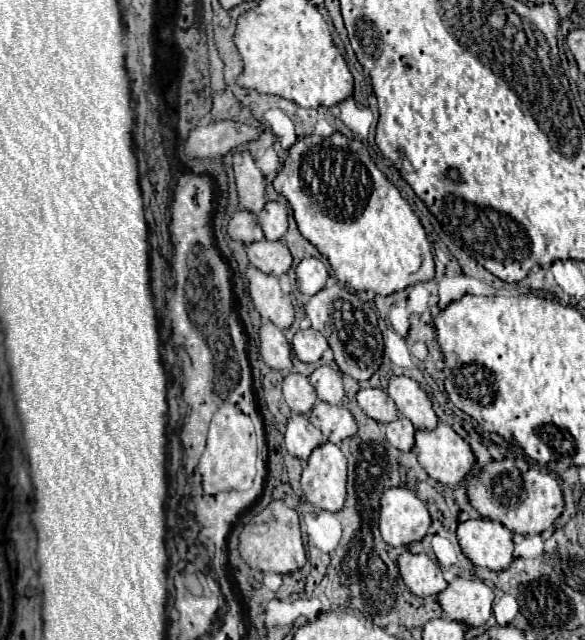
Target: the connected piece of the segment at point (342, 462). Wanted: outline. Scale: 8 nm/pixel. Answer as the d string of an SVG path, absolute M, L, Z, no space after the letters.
M327 441L309 455L307 467L301 471L301 489L309 503L325 511L339 511L345 503L345 483L347 483L347 459L339 445Z

